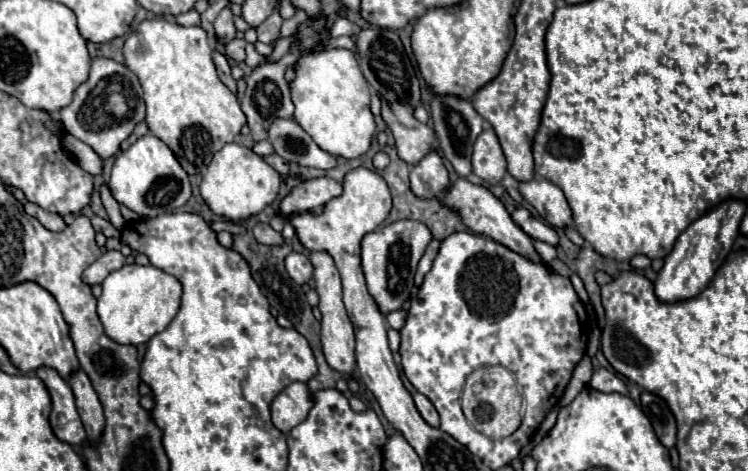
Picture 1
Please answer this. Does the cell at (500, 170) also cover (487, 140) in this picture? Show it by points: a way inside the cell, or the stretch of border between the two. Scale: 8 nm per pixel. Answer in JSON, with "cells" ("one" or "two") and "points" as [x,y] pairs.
{"cells":"one","points":[[499,163]]}

